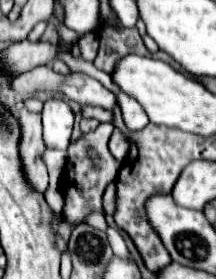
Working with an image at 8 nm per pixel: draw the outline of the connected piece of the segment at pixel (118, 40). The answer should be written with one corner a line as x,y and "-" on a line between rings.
106,25
98,29
96,35
100,39
100,51
94,65
106,73
112,73
112,65
116,65
116,61
124,55
150,55
138,35
138,29
112,29

